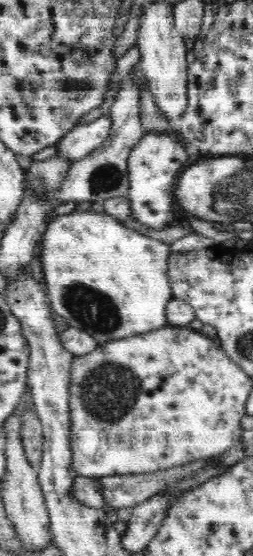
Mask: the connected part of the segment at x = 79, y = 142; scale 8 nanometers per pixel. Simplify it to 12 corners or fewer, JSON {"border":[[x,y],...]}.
{"border":[[111,117],[75,125],[56,142],[57,157],[73,164],[105,142]]}

